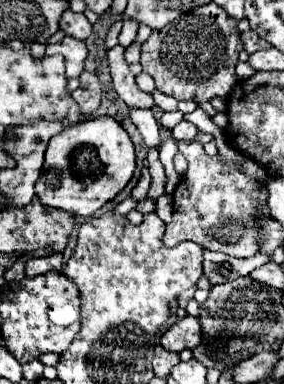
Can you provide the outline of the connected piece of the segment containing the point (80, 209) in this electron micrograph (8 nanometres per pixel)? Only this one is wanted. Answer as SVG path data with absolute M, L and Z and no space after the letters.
M108 116L86 118L64 128L48 142L42 174L36 182L36 196L44 206L74 216L92 216L130 182L136 168L134 146L126 130Z

